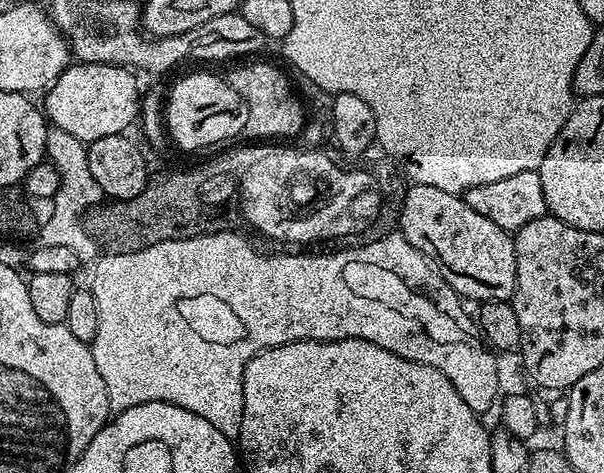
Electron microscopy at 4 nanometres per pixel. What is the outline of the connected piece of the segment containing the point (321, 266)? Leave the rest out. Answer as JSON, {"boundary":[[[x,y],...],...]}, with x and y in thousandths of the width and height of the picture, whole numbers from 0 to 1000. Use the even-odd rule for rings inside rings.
{"boundary":[[[356,488],[351,497],[326,493],[325,510],[295,514],[291,507],[267,510],[247,518],[247,526],[233,526],[227,535],[205,539],[166,537],[157,550],[151,573],[147,613],[161,636],[161,712],[147,727],[154,746],[154,763],[161,763],[161,789],[167,789],[167,805],[174,805],[174,822],[180,839],[185,871],[195,873],[220,856],[233,856],[247,848],[267,848],[280,856],[293,856],[300,865],[313,865],[313,873],[326,873],[326,882],[339,882],[359,915],[379,930],[396,926],[399,882],[402,879],[402,791],[406,772],[429,742],[442,734],[457,734],[474,725],[490,725],[500,717],[603,717],[618,721],[618,729],[631,729],[631,738],[644,738],[644,746],[657,746],[657,755],[671,755],[677,763],[690,763],[697,772],[710,772],[737,797],[763,831],[770,856],[788,873],[801,873],[828,841],[826,835],[826,767],[821,744],[803,723],[791,689],[773,668],[768,634],[737,594],[728,594],[709,571],[707,556],[662,505],[641,505],[624,514],[609,529],[583,531],[571,539],[556,539],[543,548],[430,548],[427,539],[411,531],[404,514],[396,512],[396,493],[384,488]]]}

